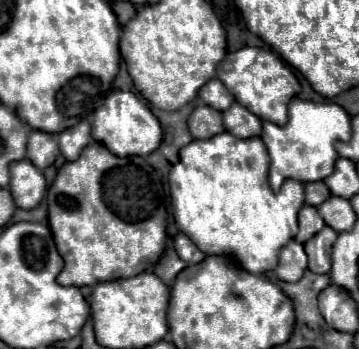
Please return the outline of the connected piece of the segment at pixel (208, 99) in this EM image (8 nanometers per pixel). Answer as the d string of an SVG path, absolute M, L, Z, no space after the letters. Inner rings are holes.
M212 78L208 84L204 84L204 88L200 88L200 98L204 104L220 112L230 108L230 104L234 102L234 96L226 90L226 86L218 78Z

